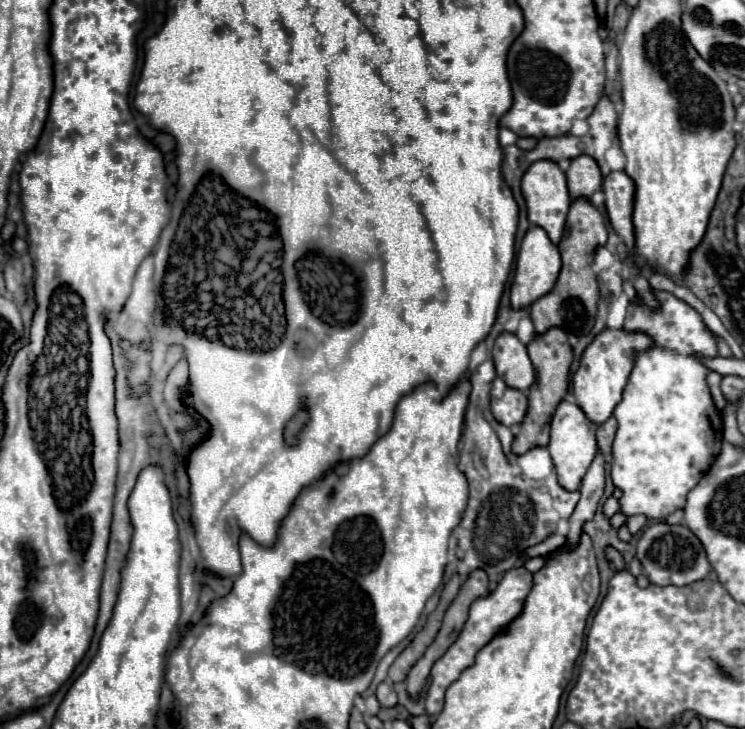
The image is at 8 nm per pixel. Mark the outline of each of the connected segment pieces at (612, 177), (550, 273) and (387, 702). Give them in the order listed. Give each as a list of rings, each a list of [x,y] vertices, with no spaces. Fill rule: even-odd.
[[[611,172],[605,178],[605,204],[611,226],[615,232],[625,240],[627,248],[635,248],[635,234],[633,234],[633,200],[635,200],[635,182],[625,172]]]
[[[531,226],[521,242],[519,254],[517,254],[517,268],[515,268],[515,278],[511,284],[511,306],[513,310],[523,310],[529,308],[537,298],[549,294],[553,290],[557,274],[561,270],[561,256],[557,246],[549,240],[543,228]]]
[[[385,680],[385,682],[381,682],[381,684],[377,686],[377,700],[379,700],[379,704],[385,706],[385,708],[391,708],[391,706],[397,704],[397,694],[395,694],[393,684],[391,684],[389,680]]]

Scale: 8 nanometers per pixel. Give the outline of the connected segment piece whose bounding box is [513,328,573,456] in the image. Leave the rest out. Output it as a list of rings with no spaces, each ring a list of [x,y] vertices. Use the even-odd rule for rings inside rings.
[[[551,328],[545,334],[539,334],[533,338],[533,342],[527,346],[529,358],[535,368],[535,384],[529,390],[529,410],[527,416],[521,424],[521,432],[513,442],[513,454],[525,454],[531,448],[537,446],[547,446],[549,444],[549,426],[551,418],[555,414],[557,404],[565,398],[567,388],[569,388],[569,368],[573,362],[573,352],[567,340],[567,334],[563,330]]]

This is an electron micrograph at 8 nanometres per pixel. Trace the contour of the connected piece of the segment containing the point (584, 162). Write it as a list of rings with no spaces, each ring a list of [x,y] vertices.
[[[577,156],[571,160],[567,170],[567,188],[571,200],[577,198],[591,198],[601,188],[603,176],[597,162],[589,156]]]

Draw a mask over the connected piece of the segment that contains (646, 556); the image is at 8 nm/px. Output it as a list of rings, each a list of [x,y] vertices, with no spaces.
[[[655,522],[647,526],[647,530],[637,540],[637,558],[643,564],[643,572],[657,586],[691,584],[703,580],[711,570],[703,544],[685,524],[669,526],[667,522]]]

